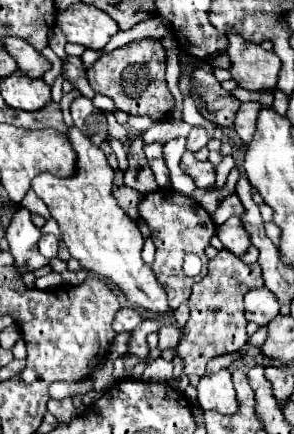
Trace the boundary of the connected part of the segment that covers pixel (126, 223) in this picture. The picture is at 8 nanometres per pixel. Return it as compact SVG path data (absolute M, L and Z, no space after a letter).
M69 128L67 138L71 138L77 156L75 174L71 178L59 178L55 174L43 172L33 178L31 186L47 204L51 216L59 222L63 242L69 248L71 258L77 258L85 270L95 272L97 276L123 290L127 300L135 308L149 312L167 312L167 294L155 280L153 270L141 260L143 236L137 224L123 210L119 210L111 194L113 170L109 168L103 150L93 146L91 140L77 128Z

